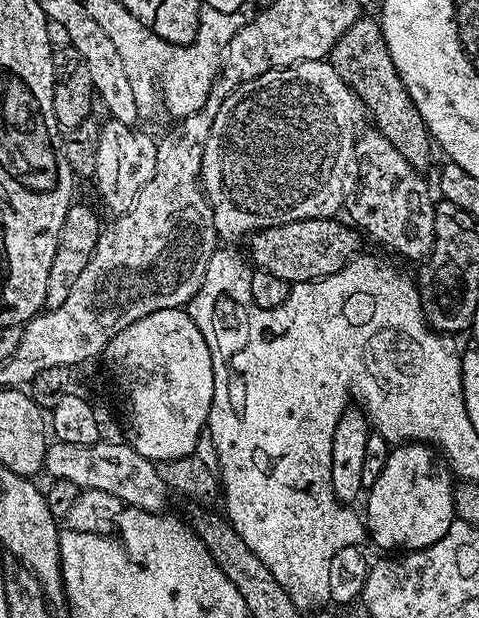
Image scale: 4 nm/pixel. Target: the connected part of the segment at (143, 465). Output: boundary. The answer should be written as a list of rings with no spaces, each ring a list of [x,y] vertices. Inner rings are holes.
[[[55,441],[48,446],[47,456],[44,457],[44,468],[46,474],[51,474],[50,478],[52,480],[69,481],[84,491],[101,489],[101,493],[113,493],[113,497],[117,497],[123,504],[129,507],[156,513],[162,512],[166,508],[163,506],[167,503],[169,488],[161,481],[155,464],[151,460],[141,457],[141,453],[134,451],[131,444],[126,441],[120,441],[120,443],[100,441],[98,443],[90,443],[89,445],[73,445],[72,443]]]

